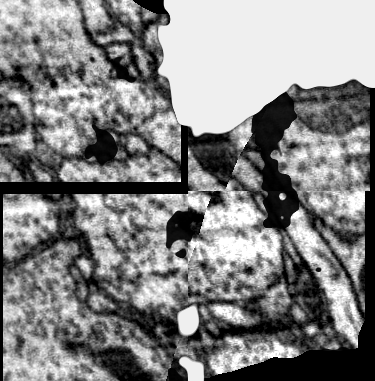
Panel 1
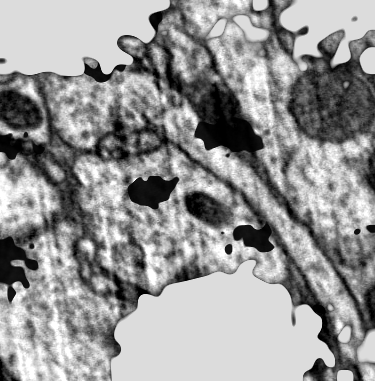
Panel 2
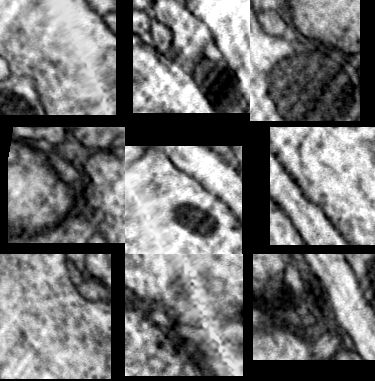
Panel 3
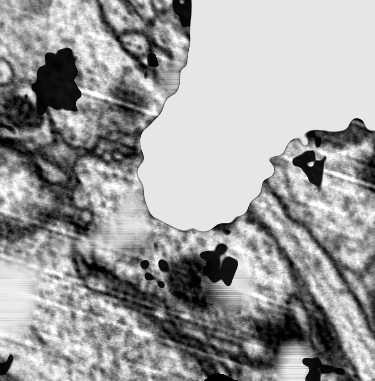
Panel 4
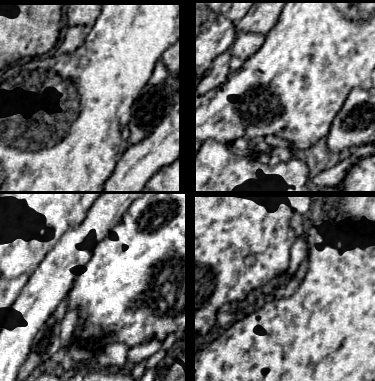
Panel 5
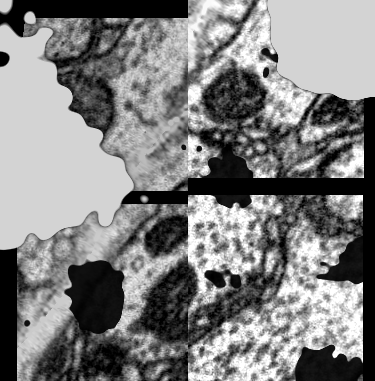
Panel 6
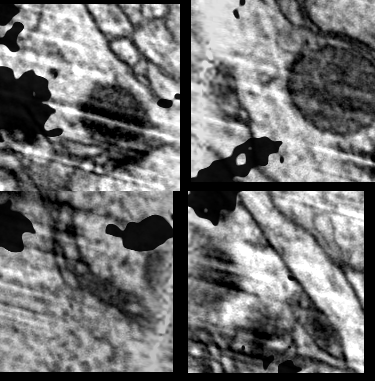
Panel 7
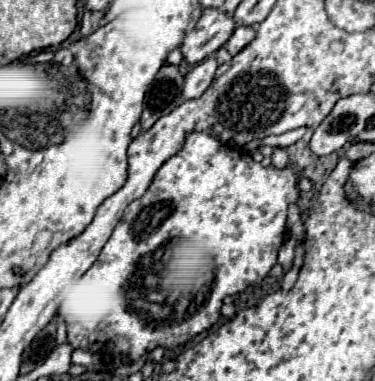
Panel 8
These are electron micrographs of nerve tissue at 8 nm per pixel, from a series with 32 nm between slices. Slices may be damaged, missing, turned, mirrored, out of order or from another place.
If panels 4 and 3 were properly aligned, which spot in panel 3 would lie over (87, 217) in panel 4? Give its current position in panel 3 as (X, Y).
(100, 215)

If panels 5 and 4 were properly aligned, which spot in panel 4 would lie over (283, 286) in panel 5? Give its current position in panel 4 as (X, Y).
(98, 280)

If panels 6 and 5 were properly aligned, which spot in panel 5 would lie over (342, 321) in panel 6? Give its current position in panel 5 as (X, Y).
(367, 317)

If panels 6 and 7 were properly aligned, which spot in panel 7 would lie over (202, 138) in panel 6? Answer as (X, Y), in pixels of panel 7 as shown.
(146, 156)

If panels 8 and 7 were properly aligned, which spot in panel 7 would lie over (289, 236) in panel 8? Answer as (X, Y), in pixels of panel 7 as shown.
(68, 234)

